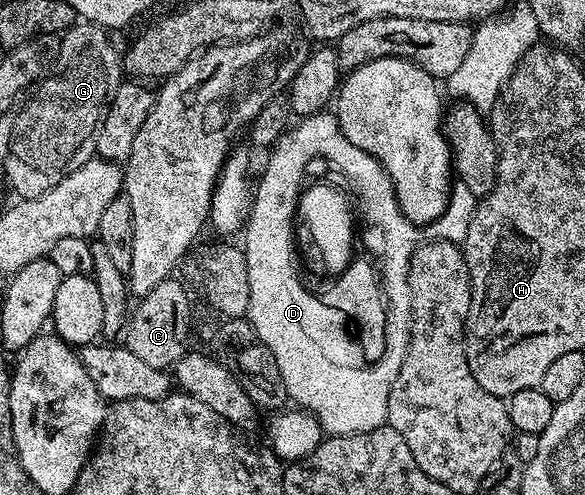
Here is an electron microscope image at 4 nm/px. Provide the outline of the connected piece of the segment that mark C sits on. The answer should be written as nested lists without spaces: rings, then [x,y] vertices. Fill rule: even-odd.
[[[168,278],[157,282],[149,294],[138,297],[125,329],[125,346],[133,350],[133,354],[142,358],[148,366],[167,370],[189,351],[187,335],[190,332],[191,300],[175,278]]]

